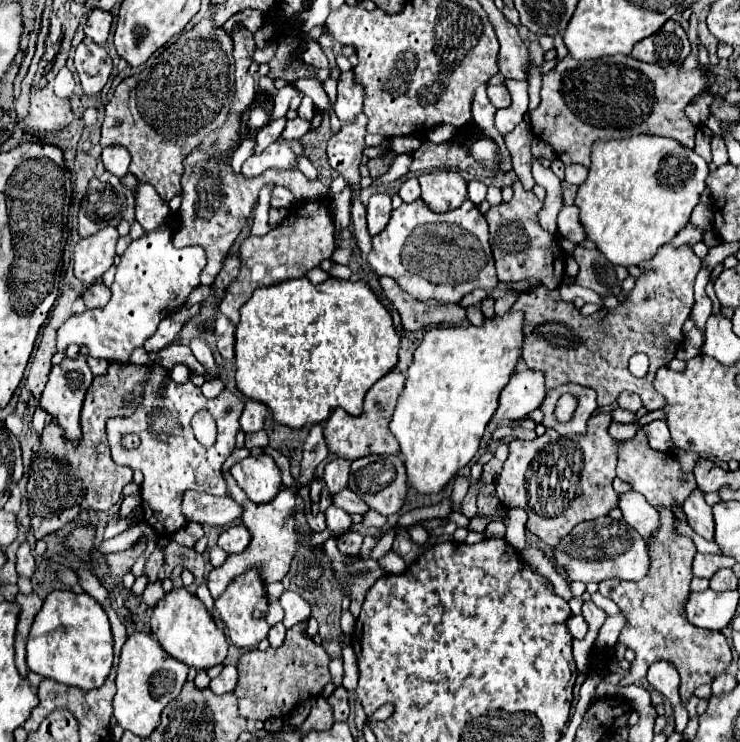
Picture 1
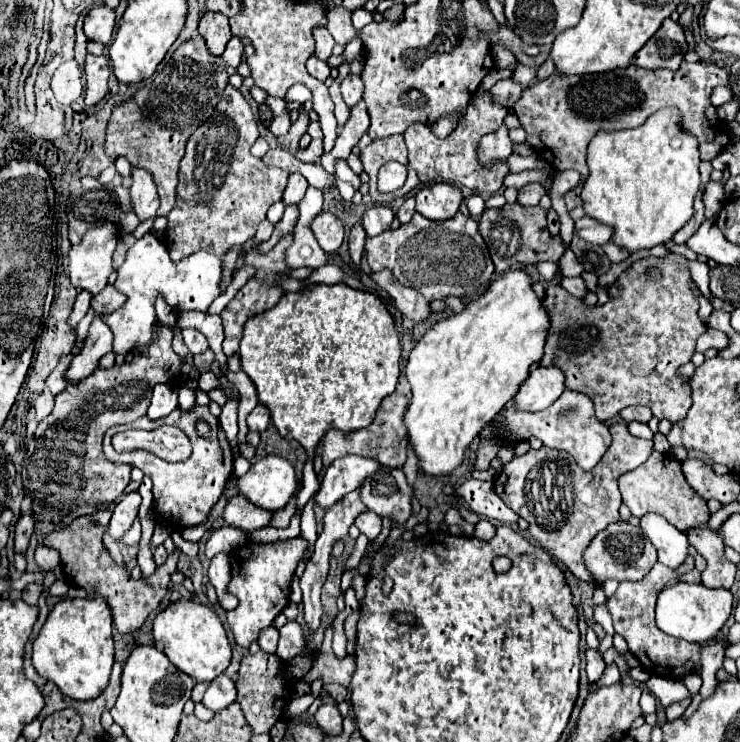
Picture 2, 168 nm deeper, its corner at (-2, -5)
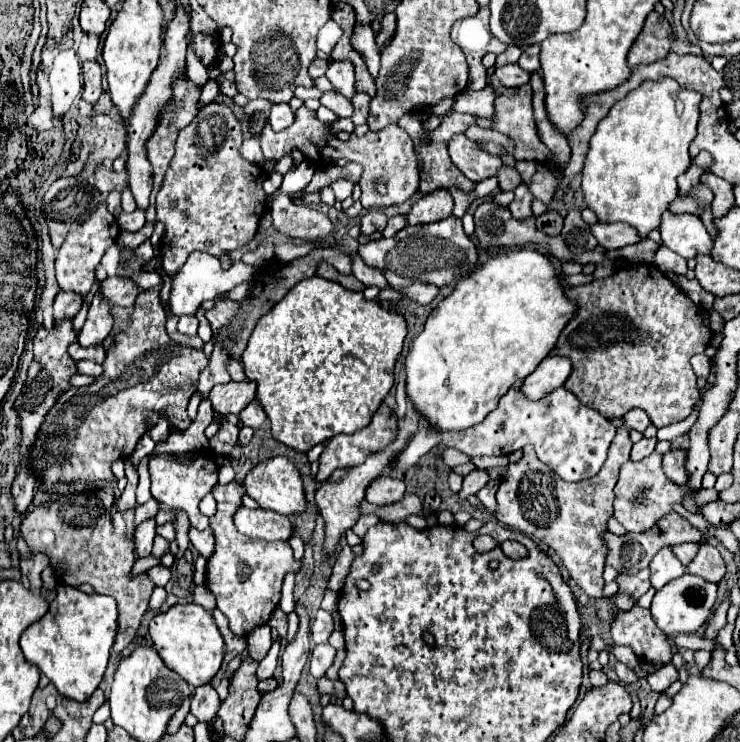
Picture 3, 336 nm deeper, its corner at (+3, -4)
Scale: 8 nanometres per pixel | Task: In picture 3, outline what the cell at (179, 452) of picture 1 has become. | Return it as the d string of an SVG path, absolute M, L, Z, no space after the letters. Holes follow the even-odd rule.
M198 451L190 457L190 463L184 463L184 465L170 461L168 455L160 455L160 457L150 459L148 469L150 469L150 479L152 479L152 497L172 509L182 509L188 515L188 521L192 527L200 531L208 529L210 519L200 513L198 503L218 483L218 465L214 463L212 455L208 455L206 451Z

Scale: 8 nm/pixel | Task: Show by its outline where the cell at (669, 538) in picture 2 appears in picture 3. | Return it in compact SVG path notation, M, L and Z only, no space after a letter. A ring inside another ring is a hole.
M664 547L658 551L658 555L652 559L650 563L650 583L656 591L660 591L660 587L664 587L666 583L670 583L672 579L680 577L686 573L686 567L674 557L674 553L670 551L670 547Z

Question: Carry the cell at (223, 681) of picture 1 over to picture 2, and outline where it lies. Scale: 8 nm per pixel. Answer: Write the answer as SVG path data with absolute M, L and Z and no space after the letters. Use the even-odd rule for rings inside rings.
M219 674L213 682L209 682L209 688L203 696L203 704L211 708L213 712L233 704L237 698L237 686L227 674Z

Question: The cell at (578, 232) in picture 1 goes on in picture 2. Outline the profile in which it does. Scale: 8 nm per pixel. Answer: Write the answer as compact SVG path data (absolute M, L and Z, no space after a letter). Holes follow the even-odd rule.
M583 216L579 220L575 220L575 232L579 238L583 238L585 242L591 242L591 244L605 244L609 242L611 234L613 234L613 228L605 226L605 224L599 224L597 220L591 220L589 216Z

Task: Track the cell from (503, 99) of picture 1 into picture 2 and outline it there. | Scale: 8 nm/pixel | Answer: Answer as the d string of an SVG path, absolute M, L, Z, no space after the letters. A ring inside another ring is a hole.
M511 78L509 80L499 80L491 90L491 100L495 104L501 104L503 108L513 108L513 104L521 98L523 88L519 84L515 84Z

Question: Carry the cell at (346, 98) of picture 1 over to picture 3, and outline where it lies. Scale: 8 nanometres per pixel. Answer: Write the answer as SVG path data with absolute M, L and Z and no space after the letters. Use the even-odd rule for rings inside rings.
M348 59L330 61L326 77L344 97L352 99L352 95L354 95L354 65L352 65L352 61L348 61Z

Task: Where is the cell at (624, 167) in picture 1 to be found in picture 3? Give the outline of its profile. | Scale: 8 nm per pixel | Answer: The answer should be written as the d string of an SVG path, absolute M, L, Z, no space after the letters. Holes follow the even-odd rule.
M674 79L644 81L618 101L610 113L598 123L596 133L590 139L590 151L582 169L582 191L586 205L598 215L600 221L624 221L638 229L640 237L646 237L652 229L660 227L660 217L668 211L670 201L678 197L676 177L690 165L688 145L696 137L696 125L700 119L700 95L698 91L682 89Z

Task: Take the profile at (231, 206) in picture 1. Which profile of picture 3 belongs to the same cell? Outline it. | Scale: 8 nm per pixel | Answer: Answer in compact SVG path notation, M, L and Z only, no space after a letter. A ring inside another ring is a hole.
M218 103L206 105L194 117L194 121L178 133L176 155L170 161L162 189L158 191L156 197L156 219L166 225L164 239L160 241L160 251L162 251L162 269L168 277L180 271L180 267L186 263L186 257L192 251L206 251L214 257L220 257L224 253L232 253L234 249L246 245L256 235L260 217L266 211L266 195L262 191L266 171L242 159L238 153L240 145L242 145L242 129L236 115L226 105Z

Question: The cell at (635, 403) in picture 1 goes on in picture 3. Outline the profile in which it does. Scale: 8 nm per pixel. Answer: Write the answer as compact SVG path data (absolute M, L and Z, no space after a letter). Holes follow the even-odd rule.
M632 409L622 419L624 419L624 423L626 423L628 429L636 429L640 433L650 425L650 419L648 419L648 415L642 409Z

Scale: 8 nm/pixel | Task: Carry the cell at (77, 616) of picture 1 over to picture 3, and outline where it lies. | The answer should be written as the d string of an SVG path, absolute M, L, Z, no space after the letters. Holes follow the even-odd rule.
M58 585L58 595L44 617L34 621L20 637L24 657L34 663L60 691L78 703L86 701L100 685L110 649L118 631L116 601L108 595L86 595L80 589Z

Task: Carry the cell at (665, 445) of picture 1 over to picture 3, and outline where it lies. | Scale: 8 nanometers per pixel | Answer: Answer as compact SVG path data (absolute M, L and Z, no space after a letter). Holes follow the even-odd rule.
M656 437L638 441L638 443L632 447L632 453L630 453L630 461L642 461L644 457L648 457L648 455L654 451L654 447L656 447L656 441L658 441Z

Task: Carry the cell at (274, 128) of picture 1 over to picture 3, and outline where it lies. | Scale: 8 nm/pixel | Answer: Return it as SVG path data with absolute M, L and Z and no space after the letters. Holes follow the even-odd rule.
M288 103L272 105L270 107L270 125L274 131L282 131L294 123L294 111L290 109Z

